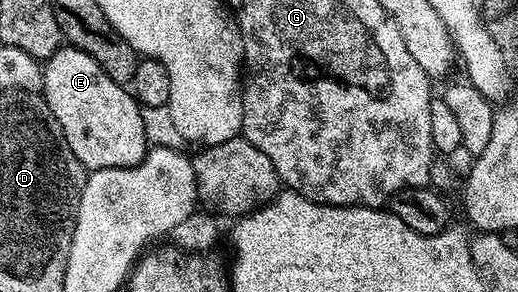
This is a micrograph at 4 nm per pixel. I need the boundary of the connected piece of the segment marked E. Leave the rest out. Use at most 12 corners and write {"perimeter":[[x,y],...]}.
{"perimeter":[[63,45],[40,93],[87,171],[146,159],[142,107]]}

